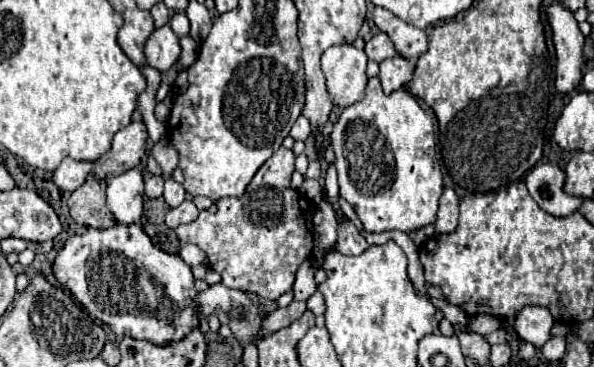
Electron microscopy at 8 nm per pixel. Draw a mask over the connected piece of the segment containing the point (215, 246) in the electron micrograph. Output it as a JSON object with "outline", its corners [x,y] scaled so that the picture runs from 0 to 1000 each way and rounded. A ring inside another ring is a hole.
{"outline":[[[470,401],[429,471],[409,537],[379,537],[365,548],[365,575],[338,575],[325,608],[301,613],[295,624],[305,662],[325,662],[348,695],[348,728],[362,733],[372,749],[372,771],[386,787],[423,793],[443,815],[463,820],[470,804],[493,787],[497,744],[503,722],[524,700],[527,640],[520,613],[527,602],[530,559],[503,531],[503,520],[490,515],[490,471],[497,466],[497,417],[490,406]]]}

